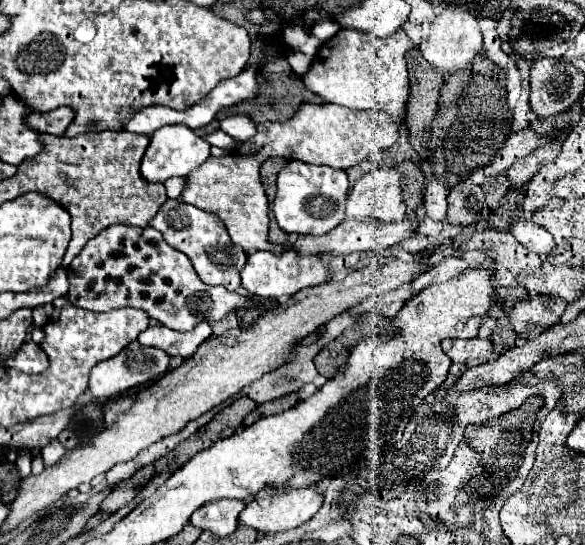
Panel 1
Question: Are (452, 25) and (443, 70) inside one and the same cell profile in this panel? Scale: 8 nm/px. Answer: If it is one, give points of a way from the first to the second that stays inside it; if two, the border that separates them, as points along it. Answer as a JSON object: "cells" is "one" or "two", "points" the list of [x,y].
{"cells":"one","points":[[448,48]]}

